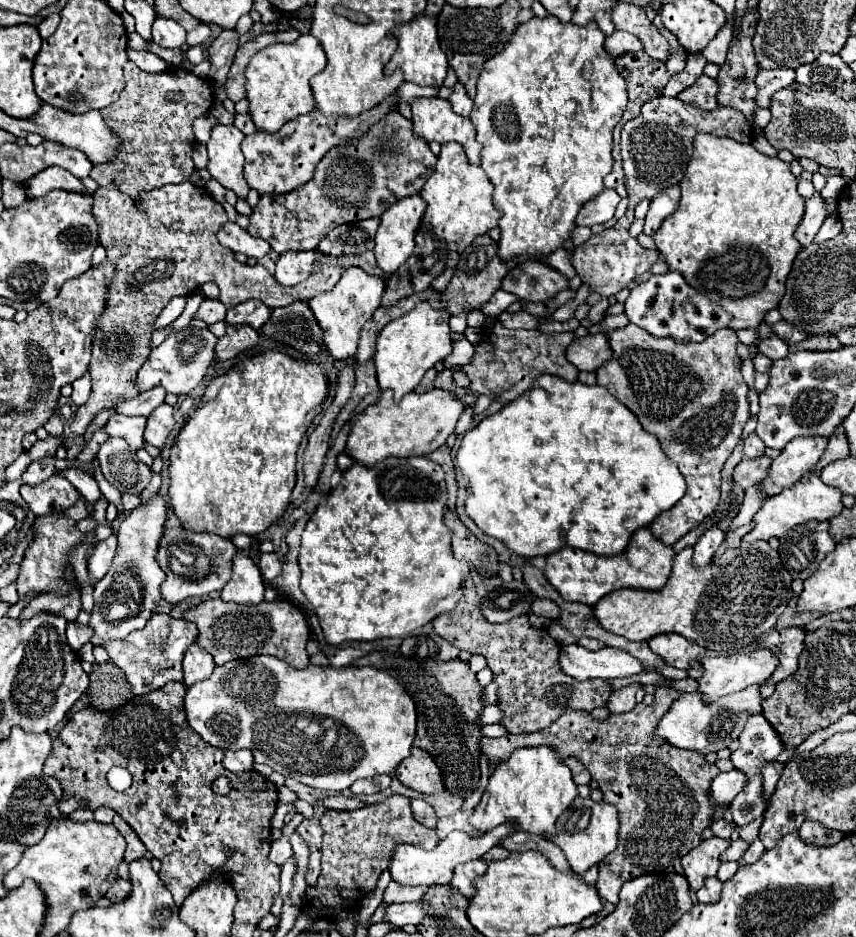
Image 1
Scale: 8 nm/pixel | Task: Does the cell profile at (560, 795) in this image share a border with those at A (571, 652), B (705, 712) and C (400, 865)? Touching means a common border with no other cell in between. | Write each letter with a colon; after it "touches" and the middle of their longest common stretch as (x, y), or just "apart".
A: apart
B: apart
C: touches (501, 825)

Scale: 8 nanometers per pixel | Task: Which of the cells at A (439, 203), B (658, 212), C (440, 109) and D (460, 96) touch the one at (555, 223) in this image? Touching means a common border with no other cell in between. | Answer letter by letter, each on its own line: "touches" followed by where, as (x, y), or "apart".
A: touches (492, 193)
B: apart
C: touches (476, 139)
D: touches (471, 109)

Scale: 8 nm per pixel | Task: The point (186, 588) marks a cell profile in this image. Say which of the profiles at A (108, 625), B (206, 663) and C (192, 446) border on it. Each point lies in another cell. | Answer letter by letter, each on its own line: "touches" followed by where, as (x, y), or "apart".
A: touches (159, 565)
B: apart
C: touches (205, 532)

